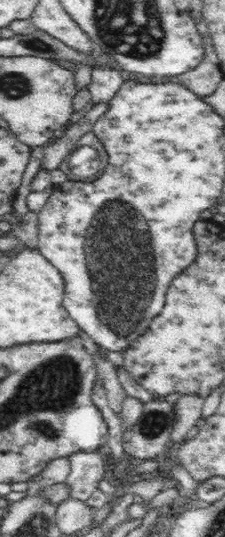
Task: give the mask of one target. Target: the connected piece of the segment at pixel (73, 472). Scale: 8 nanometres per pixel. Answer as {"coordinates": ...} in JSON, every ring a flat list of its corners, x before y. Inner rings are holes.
{"coordinates":[[98,451,94,453,73,453,69,455,70,474,66,479,71,499,88,500,103,479,103,458]]}

